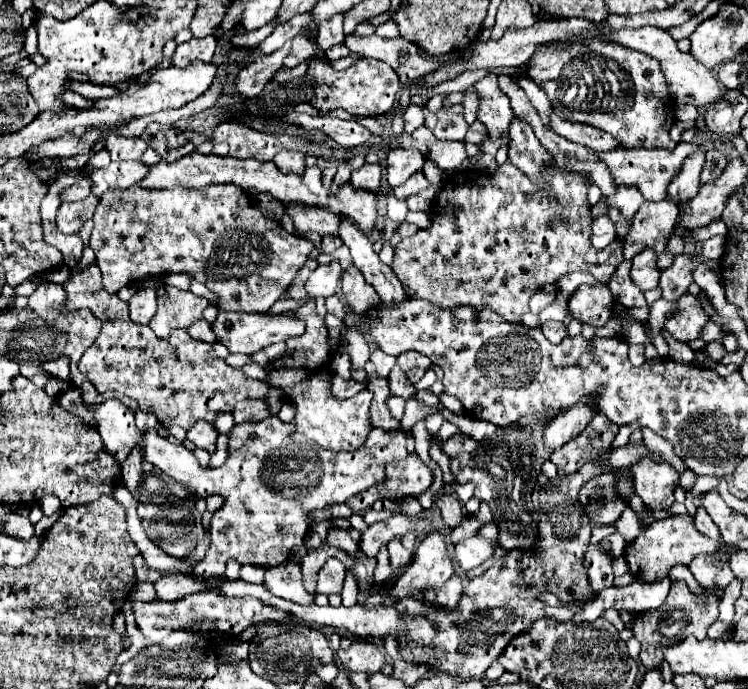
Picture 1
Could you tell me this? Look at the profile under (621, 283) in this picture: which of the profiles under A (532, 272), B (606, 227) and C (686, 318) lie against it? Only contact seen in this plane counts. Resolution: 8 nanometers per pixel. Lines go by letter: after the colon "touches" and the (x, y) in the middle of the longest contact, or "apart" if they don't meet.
A: touches (615, 270)
B: apart
C: apart

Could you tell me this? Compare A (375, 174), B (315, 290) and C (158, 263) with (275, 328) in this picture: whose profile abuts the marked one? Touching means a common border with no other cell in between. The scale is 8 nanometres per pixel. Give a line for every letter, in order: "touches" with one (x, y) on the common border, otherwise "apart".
A: apart
B: apart
C: touches (242, 311)

